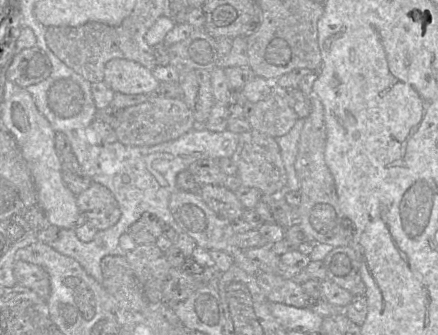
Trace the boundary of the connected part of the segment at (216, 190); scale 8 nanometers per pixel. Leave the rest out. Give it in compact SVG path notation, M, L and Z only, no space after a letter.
M203 185L199 194L214 212L230 221L241 218L245 211L236 194L224 186Z

